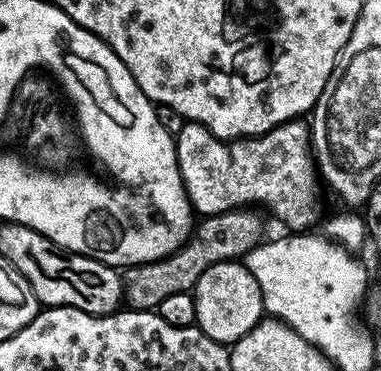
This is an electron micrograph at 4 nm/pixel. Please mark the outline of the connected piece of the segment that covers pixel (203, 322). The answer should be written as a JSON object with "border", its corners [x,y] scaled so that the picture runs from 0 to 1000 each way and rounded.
{"border":[[[638,704],[549,714],[549,725],[528,736],[528,757],[517,757],[507,792],[512,879],[588,930],[619,925],[696,857],[685,776]]]}

